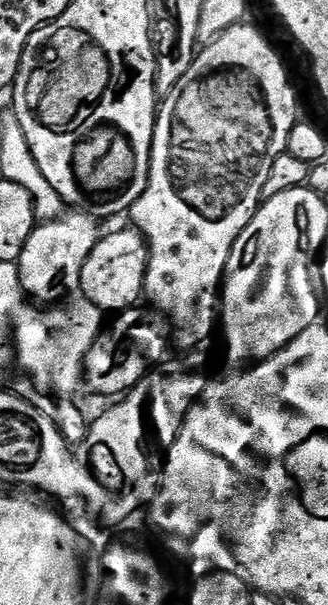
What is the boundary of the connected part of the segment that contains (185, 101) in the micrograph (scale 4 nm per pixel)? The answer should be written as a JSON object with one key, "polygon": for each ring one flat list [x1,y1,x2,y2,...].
{"polygon":[[243,22,240,24,234,24,228,30,224,30,216,39,209,41,195,56,192,66,188,66,188,74,184,74,184,78,180,78,180,82,176,82,174,89,169,92,168,95,161,101,158,109,158,119,154,122,154,141,152,142,152,154,150,155,150,181,148,186,144,190,144,194,140,194,140,198,136,198,136,202,131,206,128,216,132,218,133,227,137,231,141,232,142,236,146,239,146,249,150,251,150,257,148,258,148,266,146,267,146,286,144,289,144,296,147,301,157,311,161,312,166,317,166,323,172,329,172,344,178,348,178,350,198,350,203,347,202,343,209,338,210,335,215,335,216,329,220,324,220,297,222,295,222,281,226,278,226,267,228,266,228,258,232,254,232,246,236,246,236,238,240,238,240,234,244,234,244,230,248,226,248,222,252,222,252,218,257,214,260,205,263,203,262,191,264,190,264,182,268,179,268,174,272,171,272,162,276,162,276,158,280,158,280,154,286,151,288,146,288,134,292,134,295,124,299,123,300,116,298,116,298,96,294,93,294,88,290,85,290,76,286,73,286,64,278,57,278,52,272,45,266,41,266,36,258,28,253,28,249,22]]}

